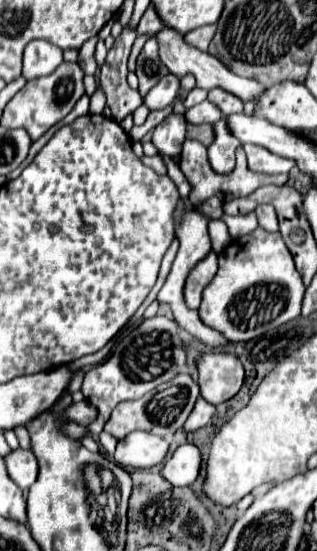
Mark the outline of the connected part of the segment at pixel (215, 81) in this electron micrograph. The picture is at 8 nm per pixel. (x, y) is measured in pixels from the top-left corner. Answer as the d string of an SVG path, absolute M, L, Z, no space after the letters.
M162 27L154 37L158 39L160 59L162 59L162 63L168 67L168 71L174 73L176 77L182 77L182 75L186 75L186 73L192 73L192 75L196 77L196 81L198 81L198 87L202 87L202 89L206 89L206 91L208 91L208 89L214 89L214 87L220 87L220 89L224 89L224 91L234 93L234 95L240 97L242 101L248 101L248 99L258 101L258 95L262 95L262 91L266 89L266 87L262 87L262 85L260 85L258 81L254 81L254 79L238 77L238 75L234 75L232 71L226 71L226 67L224 67L222 61L218 61L214 55L210 55L210 53L206 53L206 51L200 51L200 49L196 49L196 47L190 47L190 45L182 39L182 35L180 35L178 31L174 31L172 27Z

